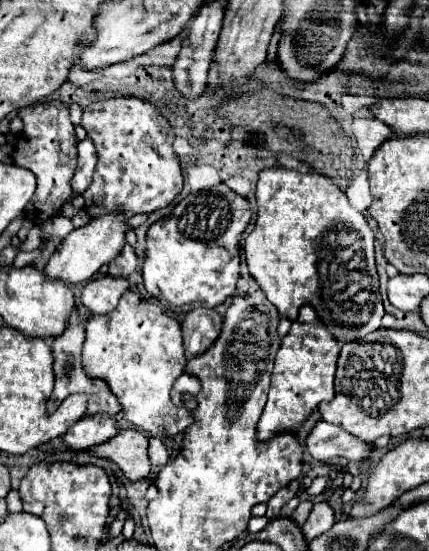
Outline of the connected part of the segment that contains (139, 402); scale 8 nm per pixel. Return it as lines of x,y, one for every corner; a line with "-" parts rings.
128,290
108,316
92,316
86,324
82,364
90,378
100,378
110,386
134,428
168,438
182,434
192,424
192,412
176,408
170,400
170,388
184,372
186,356
180,322
160,304
144,310
142,298

